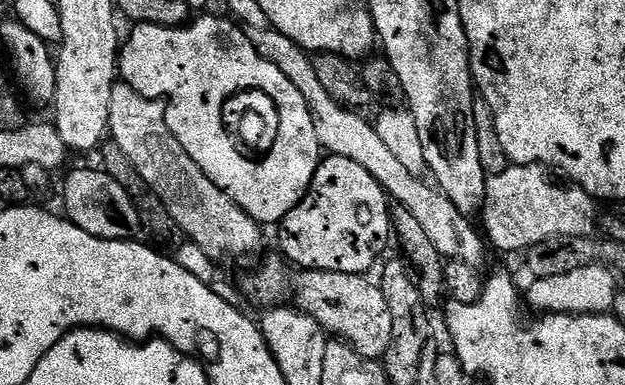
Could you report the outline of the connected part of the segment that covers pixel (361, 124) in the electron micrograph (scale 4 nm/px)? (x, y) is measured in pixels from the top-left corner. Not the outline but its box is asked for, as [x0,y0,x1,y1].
[246,27,486,267]

